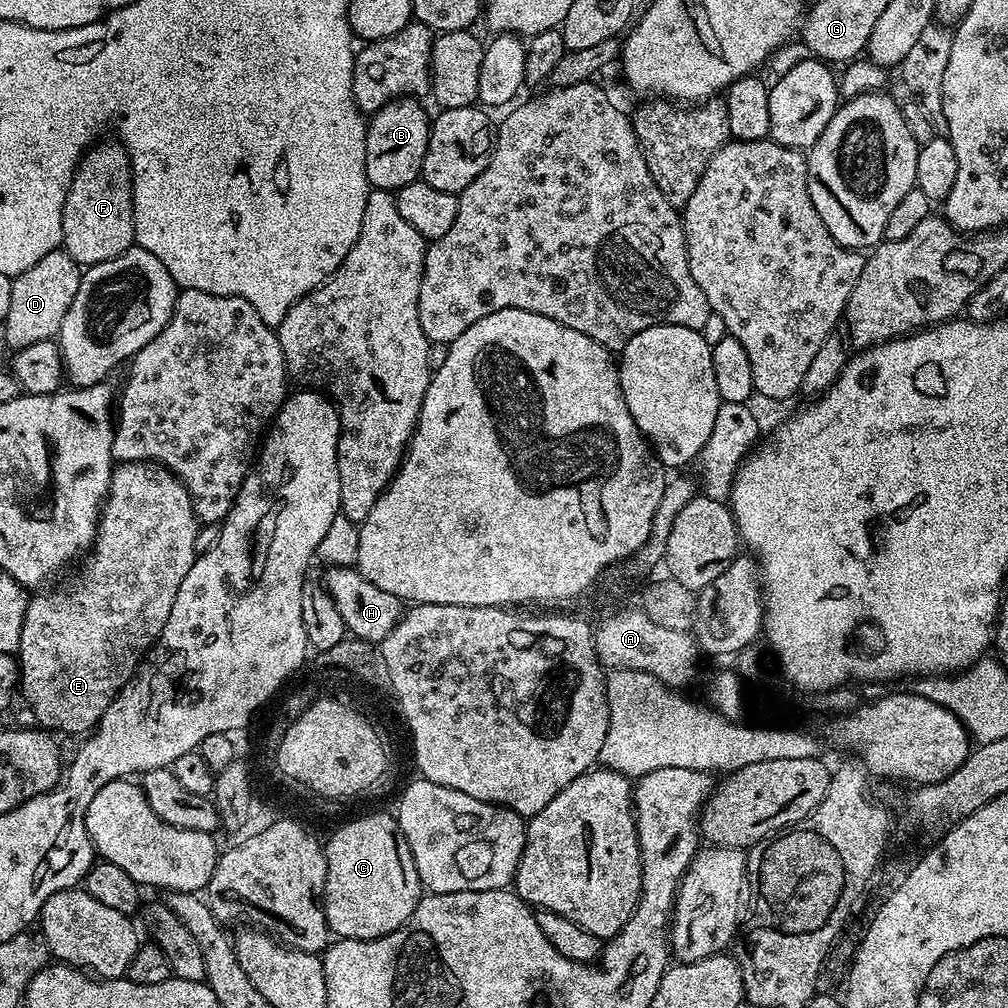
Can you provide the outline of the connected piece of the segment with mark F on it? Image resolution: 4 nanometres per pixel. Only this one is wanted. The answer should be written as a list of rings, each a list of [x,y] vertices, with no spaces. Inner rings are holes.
[[[103,143],[93,144],[80,157],[80,165],[76,167],[76,173],[70,182],[70,190],[66,194],[66,202],[62,210],[63,251],[69,252],[81,266],[91,266],[113,260],[114,257],[121,256],[126,249],[136,244],[134,202],[132,201],[132,164],[128,160],[128,152],[123,144]]]

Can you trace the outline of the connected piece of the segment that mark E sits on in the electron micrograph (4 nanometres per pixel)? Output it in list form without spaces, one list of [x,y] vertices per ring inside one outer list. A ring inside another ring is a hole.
[[[125,460],[113,467],[108,495],[101,507],[100,521],[96,526],[96,538],[90,549],[90,555],[87,557],[87,559],[89,558],[88,569],[65,592],[37,591],[29,599],[26,606],[18,649],[18,659],[20,661],[19,691],[22,693],[22,696],[24,692],[24,700],[28,703],[28,708],[32,711],[33,718],[37,720],[33,721],[41,729],[51,730],[53,733],[84,732],[83,734],[88,734],[95,728],[97,722],[102,718],[102,714],[110,706],[112,699],[124,689],[128,679],[140,667],[140,662],[144,659],[148,649],[155,644],[158,637],[162,634],[162,626],[166,626],[166,618],[170,618],[170,610],[174,606],[174,598],[178,598],[178,586],[182,586],[182,578],[186,578],[186,574],[190,574],[190,566],[194,566],[196,561],[198,555],[196,539],[200,536],[200,528],[202,529],[202,522],[196,516],[196,511],[186,486],[169,468],[147,460]]]

